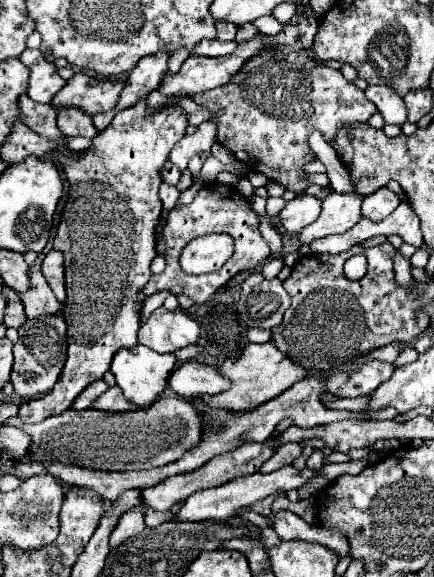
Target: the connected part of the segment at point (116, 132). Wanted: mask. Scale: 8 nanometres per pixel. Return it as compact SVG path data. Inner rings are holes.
M143 96L135 106L117 112L111 124L95 136L93 152L79 154L79 160L69 160L55 154L71 184L59 230L53 240L53 248L65 254L67 302L63 316L67 322L69 352L55 388L39 400L27 400L19 406L23 424L37 424L47 416L55 416L71 408L73 400L83 392L83 388L103 378L119 348L133 348L137 344L141 306L135 302L135 298L143 284L147 284L151 278L149 266L155 258L155 226L161 218L161 200L157 194L161 184L159 170L167 162L171 148L185 136L185 128L187 116L183 116L183 108L179 108L179 104L169 104L159 112L147 112L147 96Z

